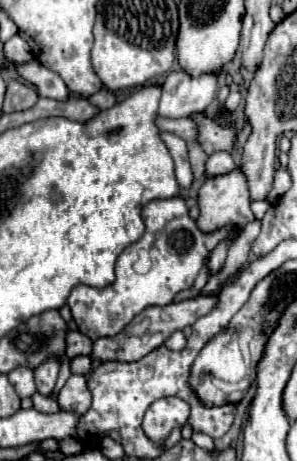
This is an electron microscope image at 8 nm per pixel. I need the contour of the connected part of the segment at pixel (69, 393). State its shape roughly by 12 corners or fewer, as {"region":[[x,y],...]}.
{"region":[[71,375],[57,397],[61,411],[91,407],[87,379]]}

